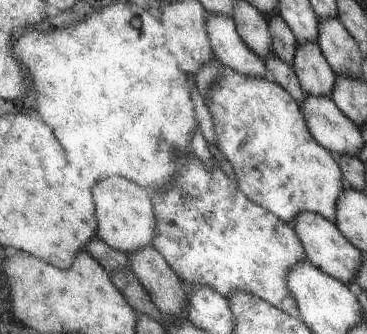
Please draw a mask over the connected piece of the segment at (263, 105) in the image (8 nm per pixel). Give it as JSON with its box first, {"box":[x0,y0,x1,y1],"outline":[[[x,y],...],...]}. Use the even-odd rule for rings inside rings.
{"box":[205,66,344,224],"outline":[[[224,66],[205,94],[205,103],[214,119],[217,148],[234,169],[246,197],[290,224],[303,211],[320,213],[336,222],[337,202],[344,190],[341,169],[332,154],[313,137],[300,104],[290,93],[271,78],[250,77]]]}

